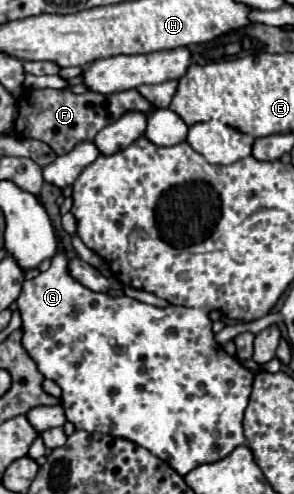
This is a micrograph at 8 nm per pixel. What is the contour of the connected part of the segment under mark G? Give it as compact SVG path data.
M57 238L57 254L51 258L51 268L47 272L41 272L39 276L27 280L23 284L21 296L17 298L17 306L21 312L21 320L23 320L23 348L27 350L27 354L33 358L33 362L37 364L39 372L49 378L55 380L61 388L63 388L63 396L61 396L61 404L65 408L67 420L75 424L77 430L87 430L87 432L103 432L103 434L111 434L111 436L121 436L127 440L133 440L135 444L141 444L143 448L147 448L149 452L153 452L155 456L161 456L173 470L177 470L181 476L185 476L189 470L193 470L199 464L207 464L207 462L215 462L225 458L227 454L231 454L233 448L245 444L245 436L243 436L243 410L247 406L249 394L251 394L251 382L253 382L253 372L243 368L233 356L229 356L217 342L211 330L211 318L197 310L197 308L183 308L183 306L167 306L167 308L157 308L157 306L149 306L143 304L139 300L133 300L125 294L119 296L109 296L109 294L99 294L93 292L89 288L85 288L83 284L79 284L71 274L69 274L69 258L65 254L65 246L61 244L61 240Z

